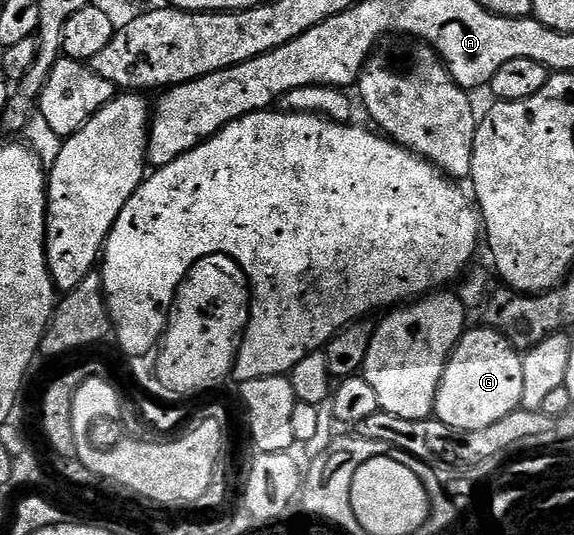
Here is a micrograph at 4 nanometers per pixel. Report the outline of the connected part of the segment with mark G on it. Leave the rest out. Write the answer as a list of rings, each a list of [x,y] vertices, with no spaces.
[[[483,325],[473,331],[467,330],[448,356],[446,368],[440,377],[440,385],[434,402],[434,415],[444,421],[444,425],[452,425],[452,429],[484,429],[500,421],[500,417],[508,417],[508,413],[519,410],[524,393],[524,365],[522,355],[511,345],[505,335],[489,325]]]

